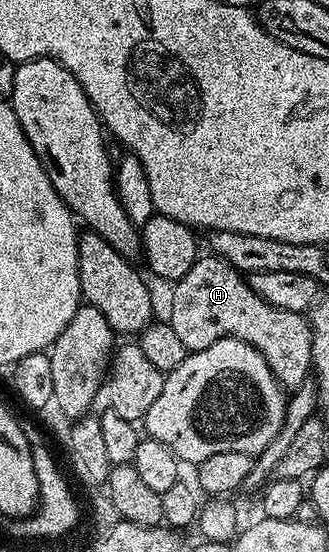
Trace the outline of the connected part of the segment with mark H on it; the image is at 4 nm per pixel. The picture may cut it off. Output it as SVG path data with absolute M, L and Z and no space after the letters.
M214 253L200 254L195 260L193 269L189 269L189 273L185 273L185 277L174 280L172 287L175 288L171 291L169 322L171 328L177 332L181 345L185 345L187 352L209 349L209 345L213 345L218 339L245 341L249 345L253 345L253 349L257 349L257 353L261 353L261 357L265 357L273 377L277 377L277 381L287 393L295 392L301 383L312 374L313 337L308 316L306 314L298 315L285 309L277 309L273 305L269 305L269 301L257 297L257 293L253 293L253 289L247 284L243 272L233 265L229 265L218 255Z

